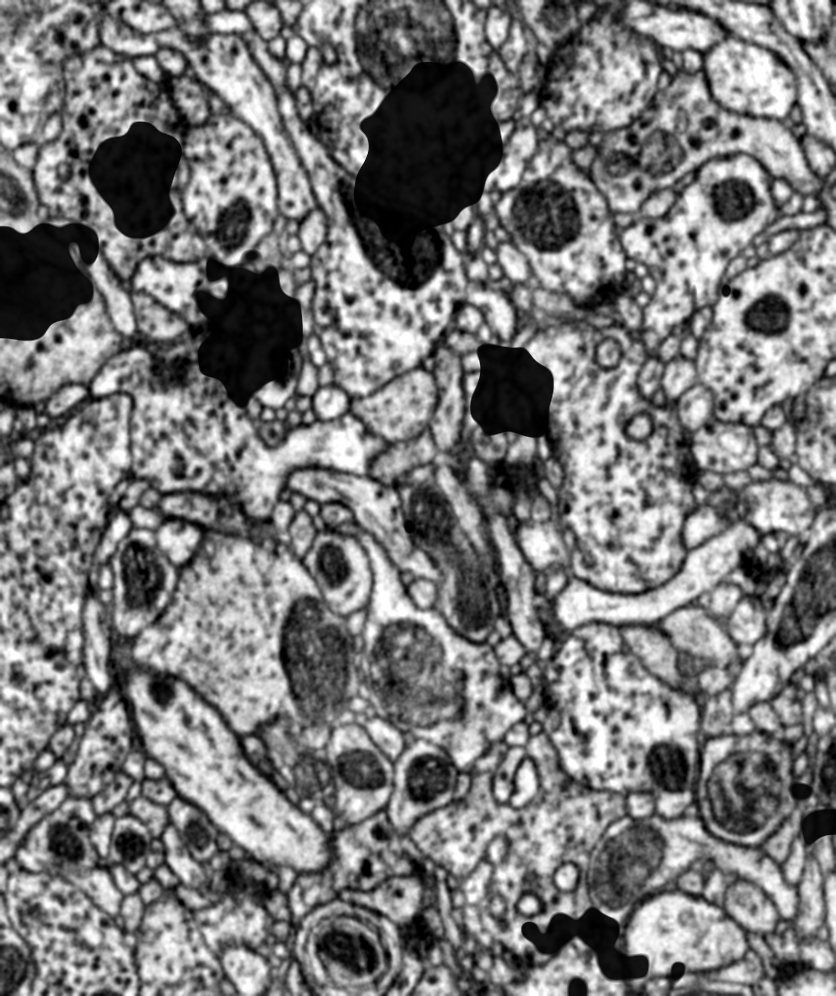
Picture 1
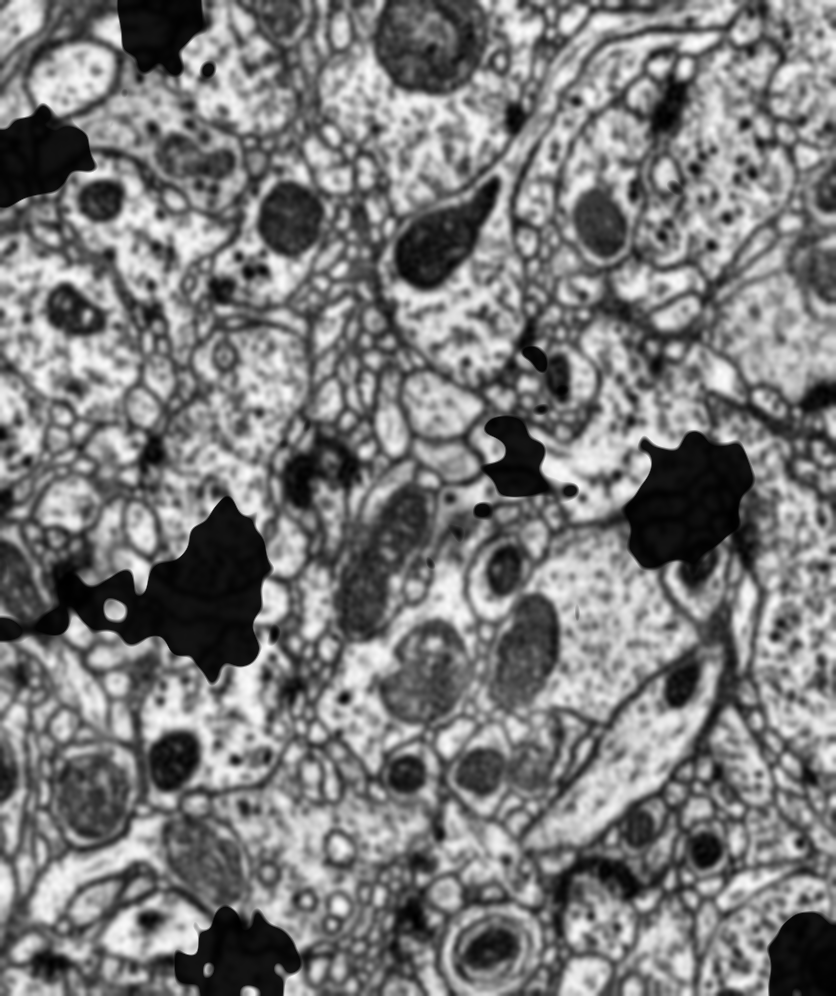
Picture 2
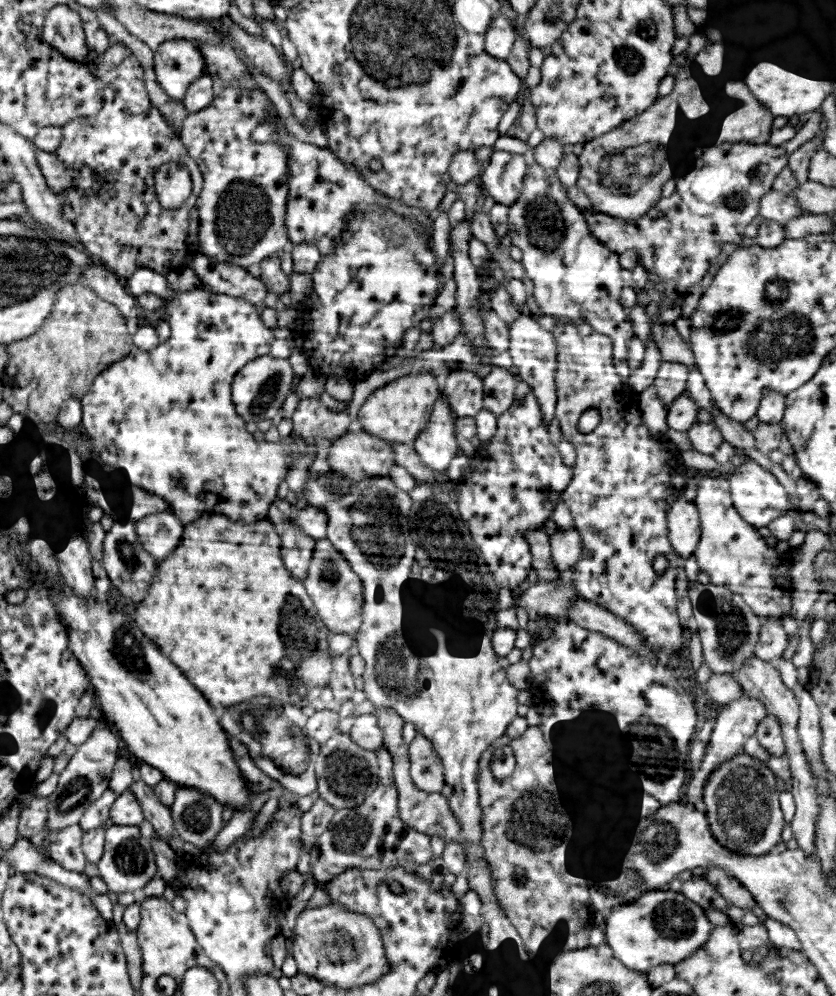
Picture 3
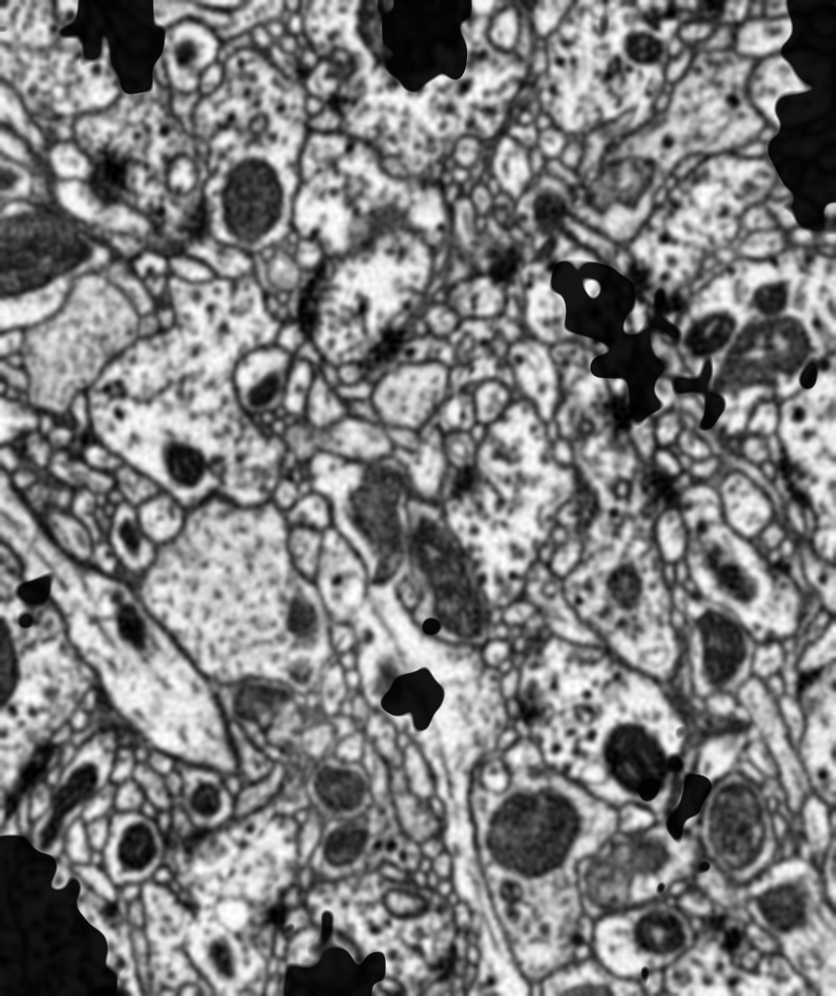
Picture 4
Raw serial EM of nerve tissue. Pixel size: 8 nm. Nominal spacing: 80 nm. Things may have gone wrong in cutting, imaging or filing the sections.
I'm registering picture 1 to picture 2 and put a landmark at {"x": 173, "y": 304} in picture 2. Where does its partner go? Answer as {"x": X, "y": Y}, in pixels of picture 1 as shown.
{"x": 662, "y": 304}

